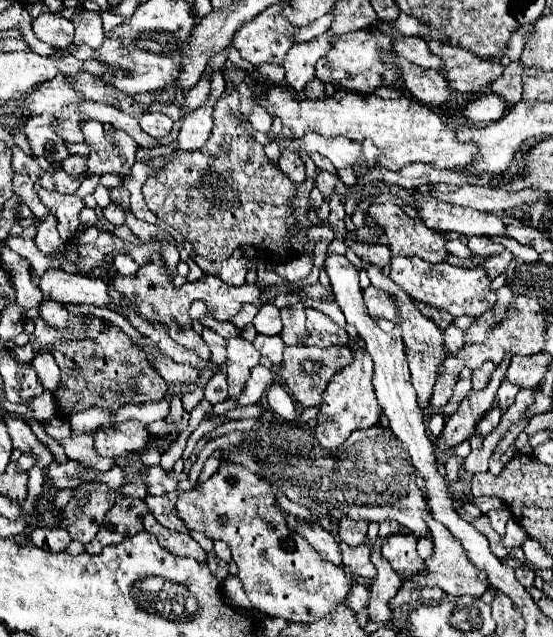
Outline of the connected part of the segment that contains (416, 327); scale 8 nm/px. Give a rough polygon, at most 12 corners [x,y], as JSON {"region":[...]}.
{"region":[[363,266],[371,284],[395,294],[405,356],[421,410],[427,408],[443,336],[413,300],[381,272]]}

